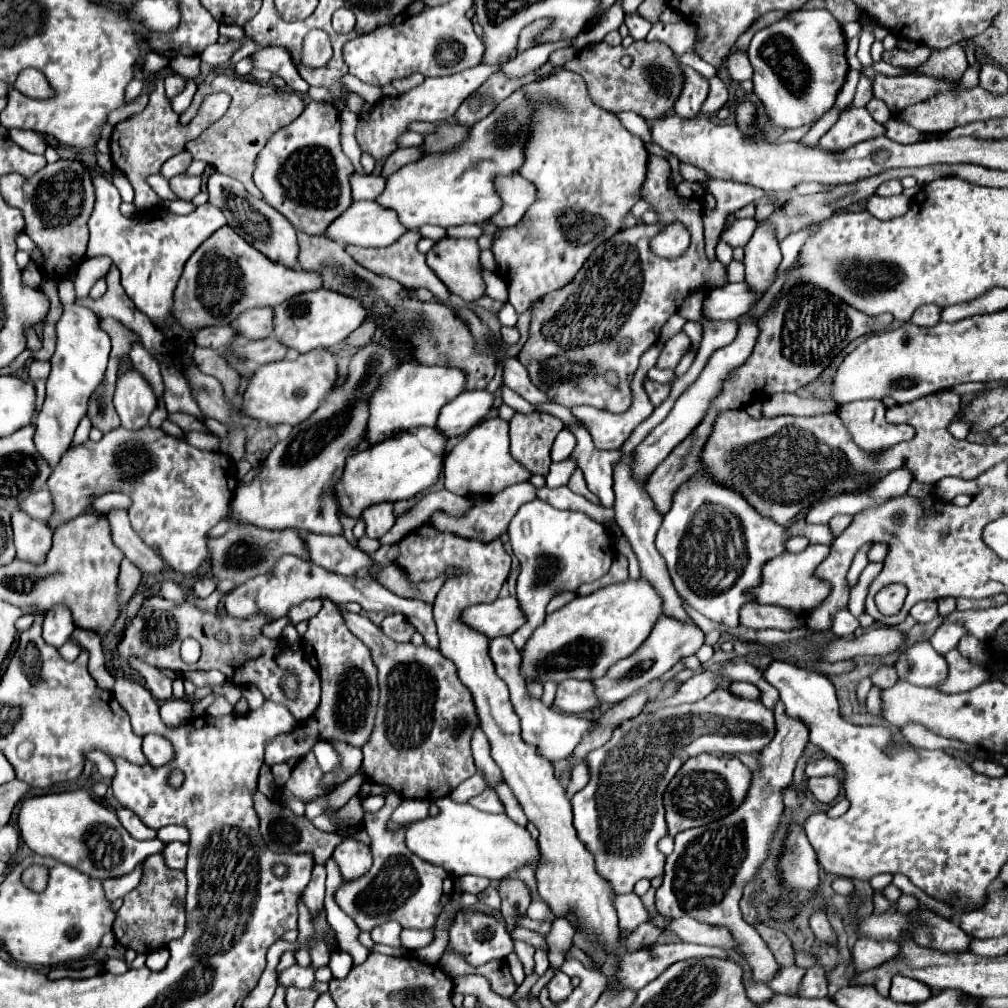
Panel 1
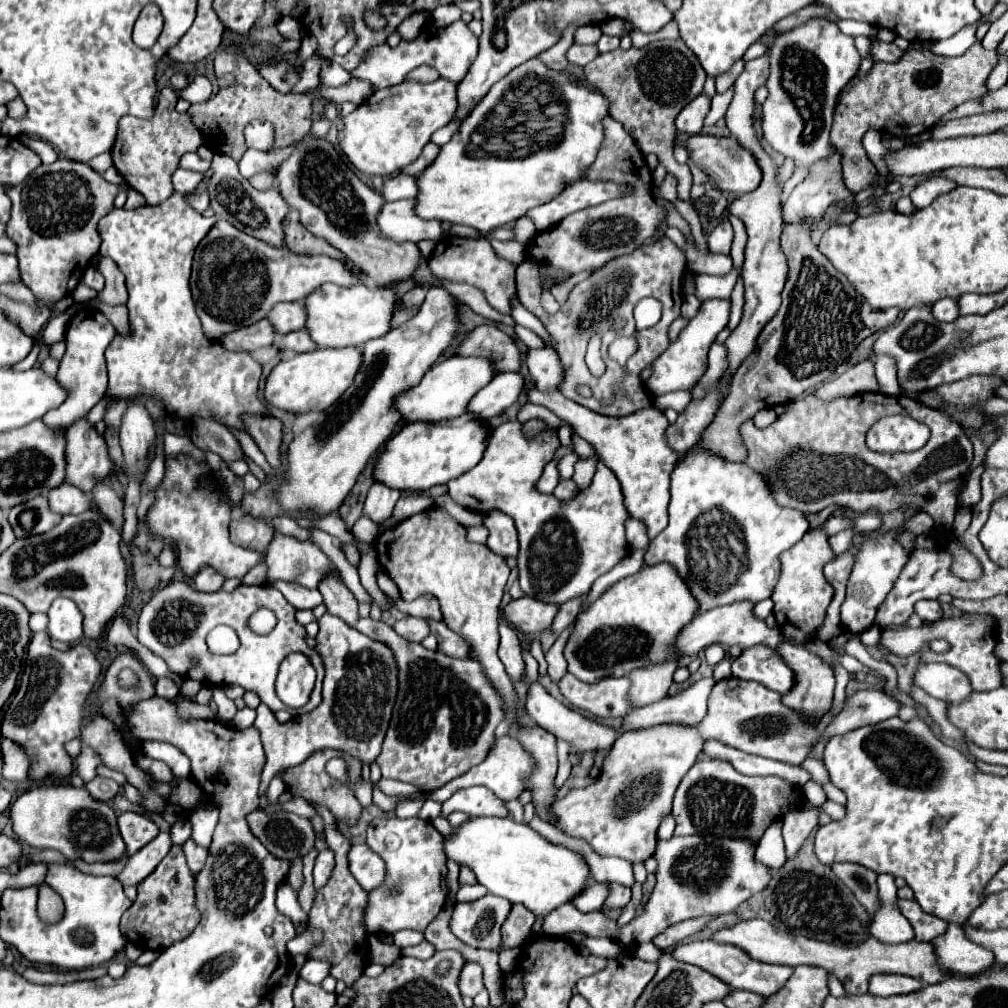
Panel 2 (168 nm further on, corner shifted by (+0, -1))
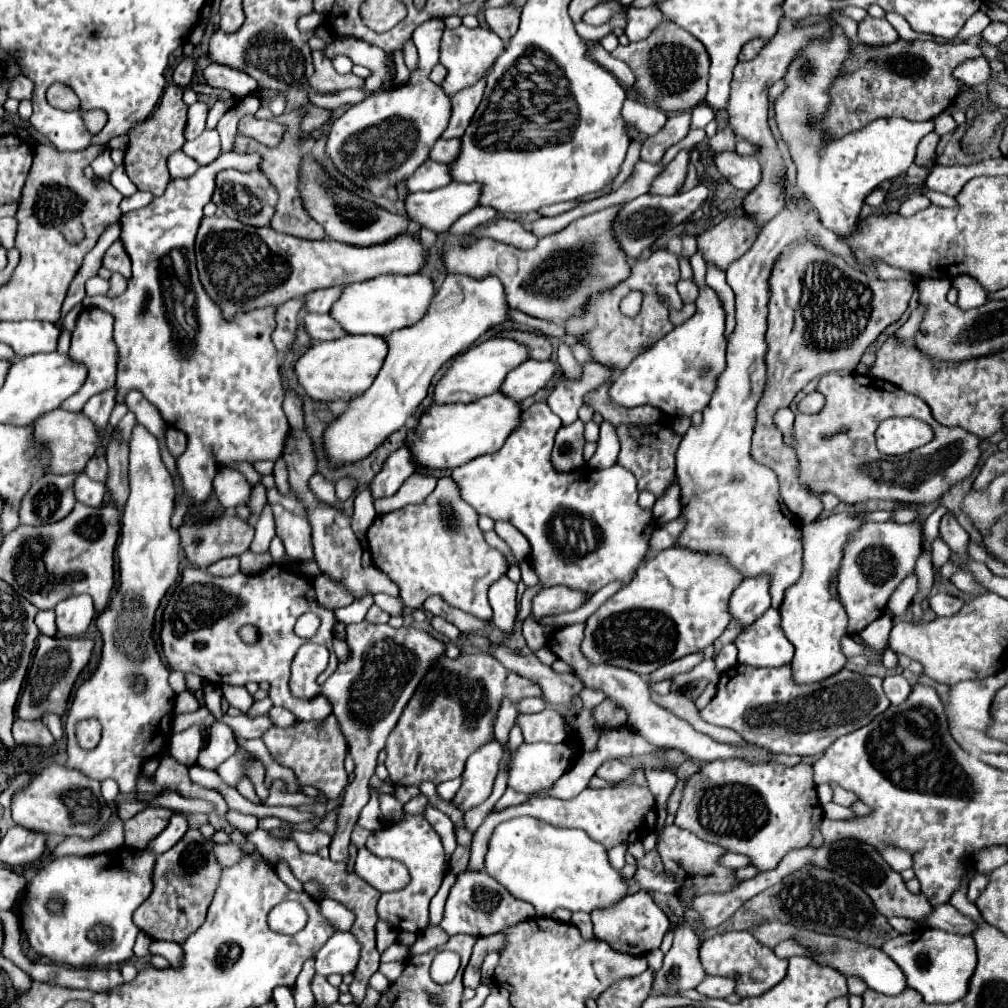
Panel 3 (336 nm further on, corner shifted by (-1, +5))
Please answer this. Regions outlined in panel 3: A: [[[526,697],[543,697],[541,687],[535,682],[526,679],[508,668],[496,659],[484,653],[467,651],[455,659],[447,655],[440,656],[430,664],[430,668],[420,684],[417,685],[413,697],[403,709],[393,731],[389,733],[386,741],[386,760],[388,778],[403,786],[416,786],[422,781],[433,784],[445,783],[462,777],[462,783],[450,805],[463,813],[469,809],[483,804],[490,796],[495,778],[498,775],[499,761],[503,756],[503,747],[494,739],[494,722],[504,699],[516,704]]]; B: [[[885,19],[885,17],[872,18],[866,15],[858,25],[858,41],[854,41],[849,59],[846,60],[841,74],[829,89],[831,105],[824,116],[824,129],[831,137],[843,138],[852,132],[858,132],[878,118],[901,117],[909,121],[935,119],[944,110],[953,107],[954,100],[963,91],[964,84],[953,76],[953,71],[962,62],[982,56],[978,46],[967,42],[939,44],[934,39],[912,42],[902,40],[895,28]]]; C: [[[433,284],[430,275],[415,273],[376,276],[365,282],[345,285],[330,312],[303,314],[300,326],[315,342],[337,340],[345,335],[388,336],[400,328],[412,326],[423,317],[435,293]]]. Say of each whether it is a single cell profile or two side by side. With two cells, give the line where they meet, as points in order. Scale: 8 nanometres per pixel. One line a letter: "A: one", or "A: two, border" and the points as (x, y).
A: two, border (494, 739), (481, 745), (466, 760), (462, 776)
B: two, border (900, 39), (882, 46), (869, 46), (857, 42)
C: two, border (328, 313), (338, 324), (346, 334)

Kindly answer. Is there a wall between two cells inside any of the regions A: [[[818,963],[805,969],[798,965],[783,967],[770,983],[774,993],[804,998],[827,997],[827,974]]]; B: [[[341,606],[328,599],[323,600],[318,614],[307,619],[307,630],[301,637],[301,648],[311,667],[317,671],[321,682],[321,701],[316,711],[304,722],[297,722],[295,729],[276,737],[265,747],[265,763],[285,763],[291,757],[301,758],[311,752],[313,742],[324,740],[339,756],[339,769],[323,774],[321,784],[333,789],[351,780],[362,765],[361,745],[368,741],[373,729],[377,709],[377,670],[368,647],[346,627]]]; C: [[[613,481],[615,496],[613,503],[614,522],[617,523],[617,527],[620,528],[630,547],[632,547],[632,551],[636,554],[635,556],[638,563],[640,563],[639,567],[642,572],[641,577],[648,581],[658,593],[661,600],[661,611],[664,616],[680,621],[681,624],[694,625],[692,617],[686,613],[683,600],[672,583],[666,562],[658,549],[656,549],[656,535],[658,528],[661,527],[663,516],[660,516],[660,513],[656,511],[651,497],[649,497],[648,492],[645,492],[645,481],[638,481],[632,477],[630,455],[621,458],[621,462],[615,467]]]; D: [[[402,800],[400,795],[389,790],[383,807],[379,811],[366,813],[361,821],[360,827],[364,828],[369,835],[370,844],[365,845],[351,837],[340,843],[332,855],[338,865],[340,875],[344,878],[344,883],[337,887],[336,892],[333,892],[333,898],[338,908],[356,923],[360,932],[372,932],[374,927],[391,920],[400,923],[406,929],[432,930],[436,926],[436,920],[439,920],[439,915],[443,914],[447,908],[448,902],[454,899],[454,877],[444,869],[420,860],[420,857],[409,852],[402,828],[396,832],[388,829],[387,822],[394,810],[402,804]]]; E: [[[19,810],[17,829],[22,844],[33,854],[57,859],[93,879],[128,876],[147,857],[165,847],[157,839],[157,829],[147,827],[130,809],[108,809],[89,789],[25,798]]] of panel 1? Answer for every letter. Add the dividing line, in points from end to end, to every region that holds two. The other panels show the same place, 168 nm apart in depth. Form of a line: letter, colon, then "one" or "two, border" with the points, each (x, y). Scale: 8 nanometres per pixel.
A: two, border (807, 969), (802, 977), (798, 994)
B: two, border (329, 741), (333, 739), (343, 740), (360, 748)
C: one
D: two, border (369, 845), (372, 857), (371, 867), (355, 878), (344, 880)
E: two, border (115, 810), (115, 815), (119, 822), (132, 836), (138, 839), (156, 838)

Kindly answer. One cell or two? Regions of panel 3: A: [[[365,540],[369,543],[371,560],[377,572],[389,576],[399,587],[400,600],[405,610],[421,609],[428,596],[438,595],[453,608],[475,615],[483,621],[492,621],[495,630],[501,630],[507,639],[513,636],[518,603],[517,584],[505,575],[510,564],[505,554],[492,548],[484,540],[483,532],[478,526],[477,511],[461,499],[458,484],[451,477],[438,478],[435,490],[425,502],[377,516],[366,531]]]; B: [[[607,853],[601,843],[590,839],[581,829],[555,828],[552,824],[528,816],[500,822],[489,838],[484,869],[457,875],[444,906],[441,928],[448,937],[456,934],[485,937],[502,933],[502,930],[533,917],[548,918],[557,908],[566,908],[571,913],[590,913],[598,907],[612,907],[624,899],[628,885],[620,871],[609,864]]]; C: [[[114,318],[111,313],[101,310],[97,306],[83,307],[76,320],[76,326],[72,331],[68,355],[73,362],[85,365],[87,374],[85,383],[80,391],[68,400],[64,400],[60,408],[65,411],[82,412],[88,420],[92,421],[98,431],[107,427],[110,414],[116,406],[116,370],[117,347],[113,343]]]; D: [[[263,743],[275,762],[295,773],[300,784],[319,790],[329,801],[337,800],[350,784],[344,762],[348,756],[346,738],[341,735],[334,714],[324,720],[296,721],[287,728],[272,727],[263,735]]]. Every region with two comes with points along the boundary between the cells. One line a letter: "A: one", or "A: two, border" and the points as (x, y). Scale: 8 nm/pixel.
A: two, border (504, 575), (488, 588), (487, 598), (492, 612), (492, 620)
B: two, border (483, 871), (486, 871), (514, 896), (527, 901), (532, 906), (535, 916)
C: two, border (113, 388), (106, 388), (95, 393), (80, 411)
D: one

